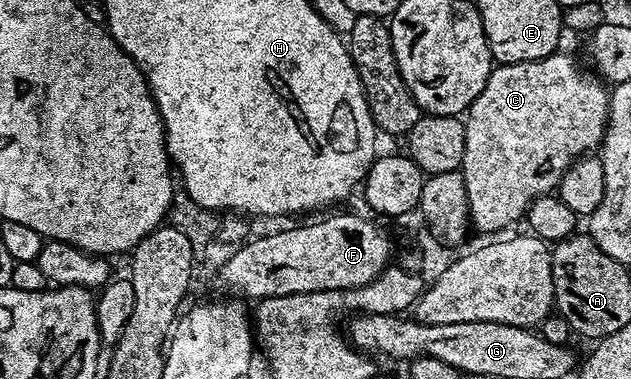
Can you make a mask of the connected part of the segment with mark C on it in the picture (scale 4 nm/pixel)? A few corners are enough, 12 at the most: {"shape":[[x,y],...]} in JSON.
{"shape":[[569,54],[494,65],[464,119],[493,236],[596,151],[610,91]]}

